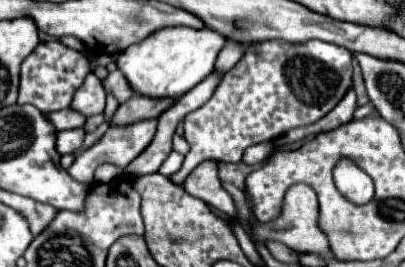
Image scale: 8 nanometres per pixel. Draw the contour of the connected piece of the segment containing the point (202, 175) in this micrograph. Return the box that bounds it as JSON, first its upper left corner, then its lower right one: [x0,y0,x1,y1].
[184,159,238,219]

